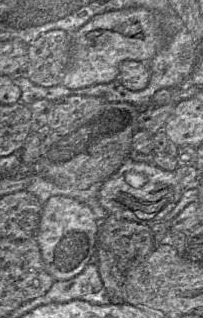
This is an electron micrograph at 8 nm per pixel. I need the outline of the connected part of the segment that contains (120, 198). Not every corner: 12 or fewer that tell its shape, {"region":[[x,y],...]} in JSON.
{"region":[[126,158],[99,185],[108,215],[152,226],[183,191],[174,171]]}

